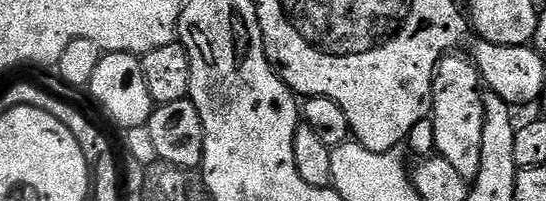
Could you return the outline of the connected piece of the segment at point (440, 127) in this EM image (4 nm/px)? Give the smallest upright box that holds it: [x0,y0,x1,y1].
[429,54,485,181]

